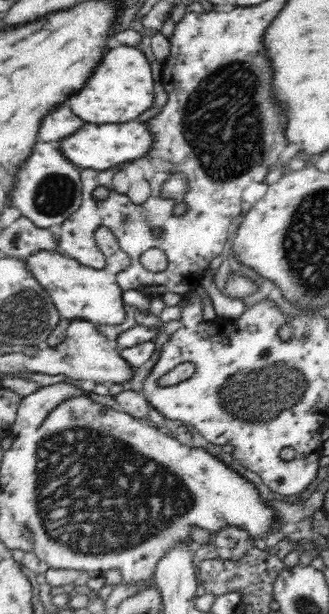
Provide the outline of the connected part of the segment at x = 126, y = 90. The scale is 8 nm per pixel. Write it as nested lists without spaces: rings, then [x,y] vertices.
[[[118,45],[104,51],[100,63],[94,67],[82,89],[68,97],[68,108],[76,117],[88,123],[124,123],[134,120],[154,104],[156,93],[150,64],[136,46]]]

